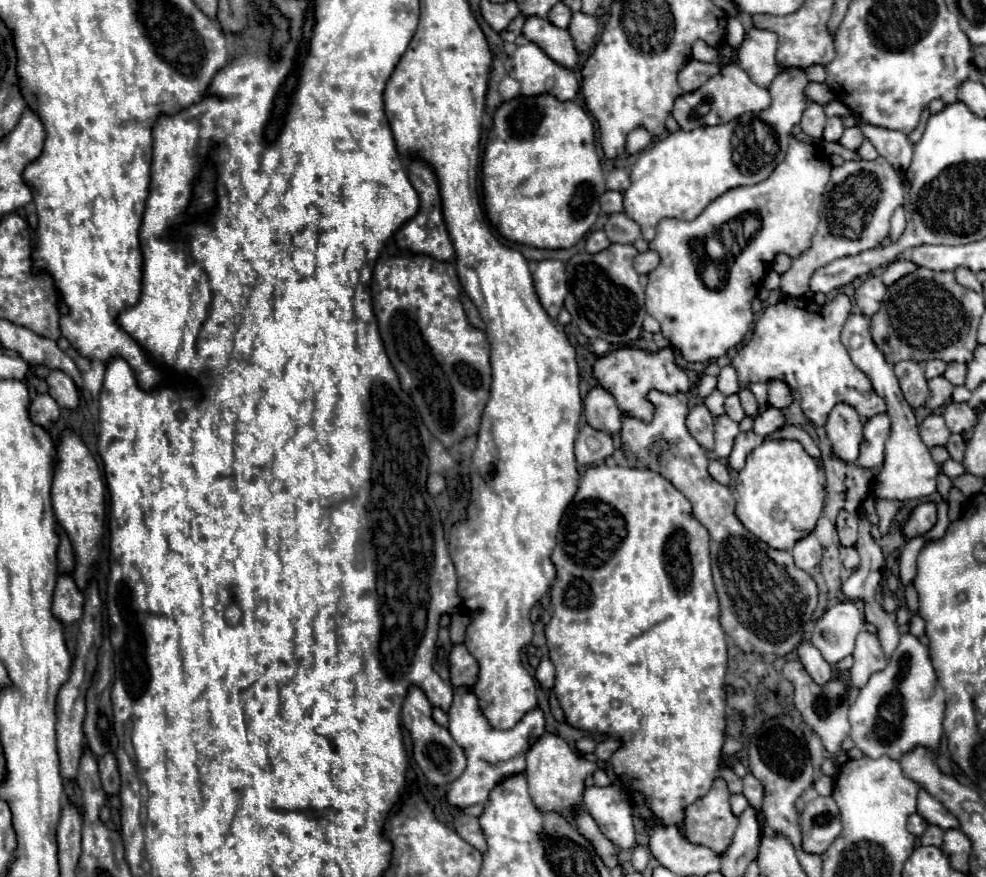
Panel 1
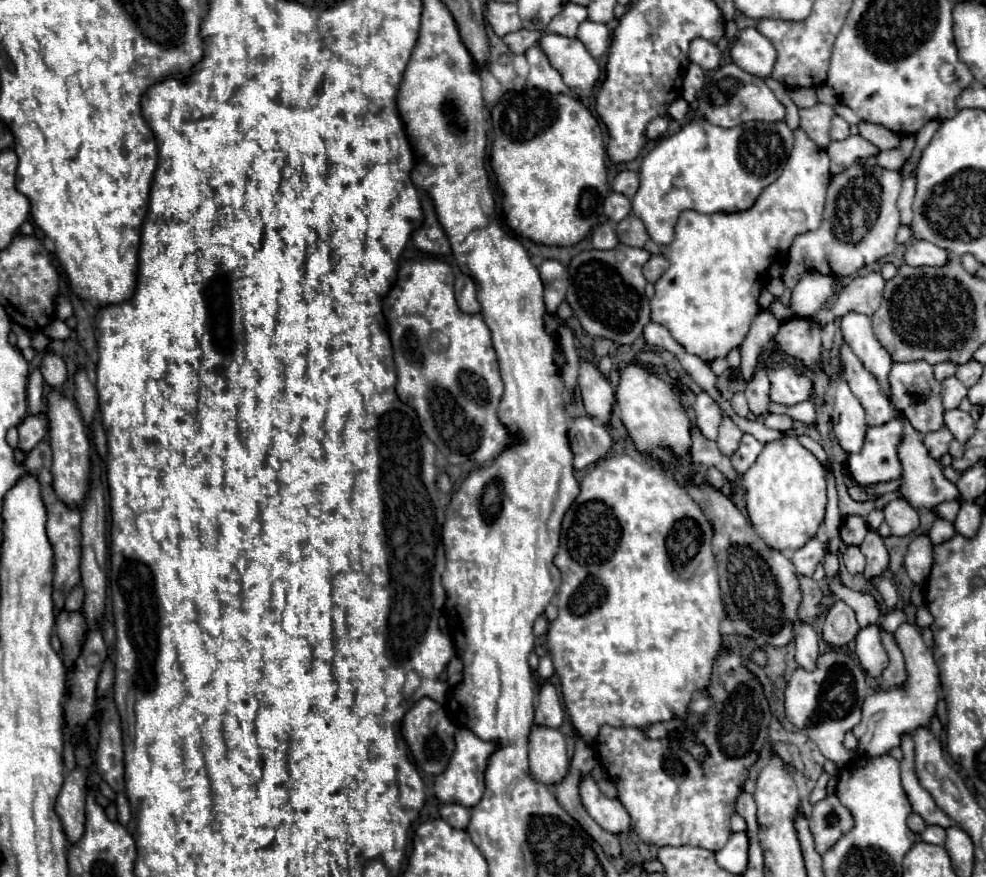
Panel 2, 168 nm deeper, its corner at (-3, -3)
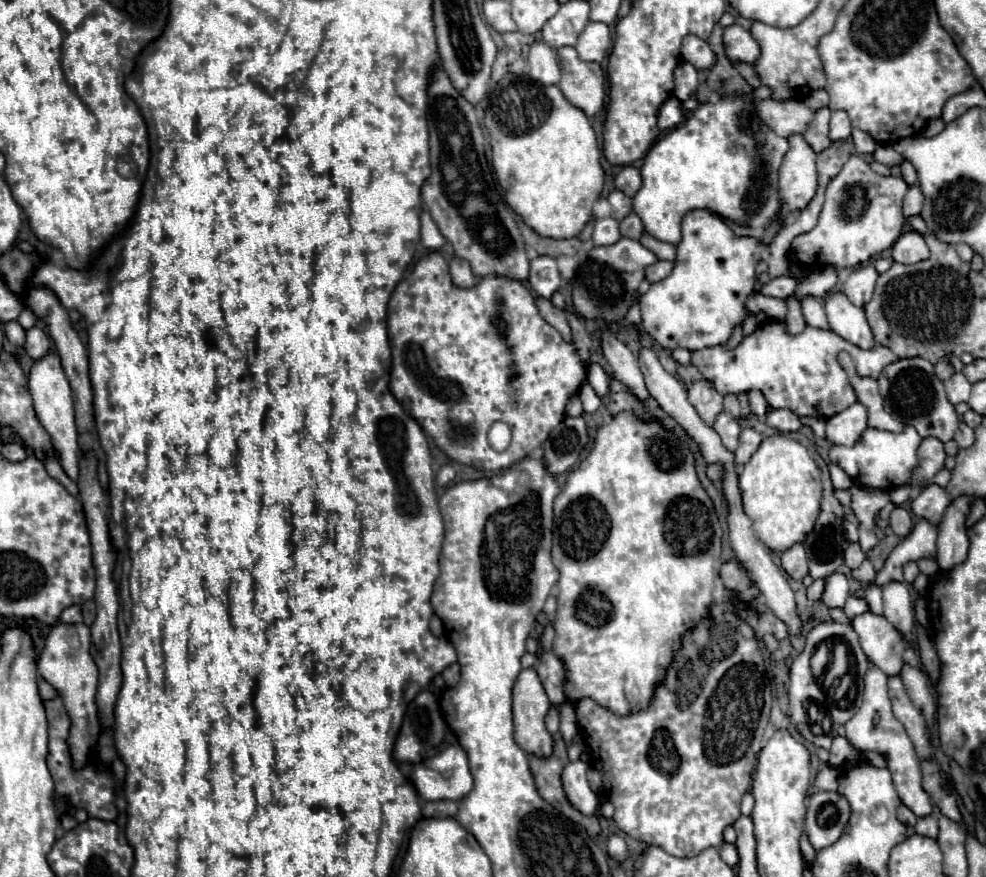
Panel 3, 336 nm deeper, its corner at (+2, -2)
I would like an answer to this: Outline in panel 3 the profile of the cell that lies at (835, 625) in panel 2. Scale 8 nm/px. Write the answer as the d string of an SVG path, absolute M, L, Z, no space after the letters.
M834 572L834 574L830 574L828 578L824 578L822 602L824 602L828 608L844 606L846 600L848 600L848 596L850 596L850 590L848 590L848 580L846 580L844 574Z

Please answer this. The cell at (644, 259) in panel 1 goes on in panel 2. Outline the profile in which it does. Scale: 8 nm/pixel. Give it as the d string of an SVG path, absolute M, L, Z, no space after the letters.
M651 255L651 259L643 265L643 275L647 281L655 283L667 267L669 267L669 261L663 255Z

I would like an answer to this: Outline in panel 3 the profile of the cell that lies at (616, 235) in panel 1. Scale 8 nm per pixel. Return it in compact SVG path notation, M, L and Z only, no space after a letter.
M630 212L630 214L620 222L620 230L622 230L622 234L624 234L626 238L638 240L638 238L642 236L642 232L644 232L644 226L642 226L642 220L640 220L634 212Z

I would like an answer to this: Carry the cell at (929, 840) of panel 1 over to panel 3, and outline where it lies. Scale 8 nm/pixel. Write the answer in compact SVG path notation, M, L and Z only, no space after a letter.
M930 814L930 816L924 816L924 818L918 818L914 830L922 836L928 836L928 838L936 838L938 836L938 820Z

